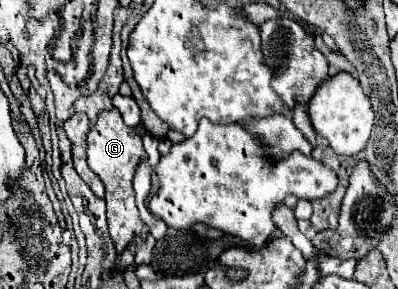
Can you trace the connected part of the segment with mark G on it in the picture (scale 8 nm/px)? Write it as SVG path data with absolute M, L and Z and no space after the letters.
M117 108L105 110L99 114L97 124L87 134L87 162L89 168L103 180L105 184L105 202L107 202L107 222L109 222L109 234L115 242L117 252L123 252L123 248L135 238L135 236L147 236L149 228L139 216L139 210L135 206L135 194L133 194L133 172L137 162L145 156L141 136L135 132L135 128L125 126L121 114Z

